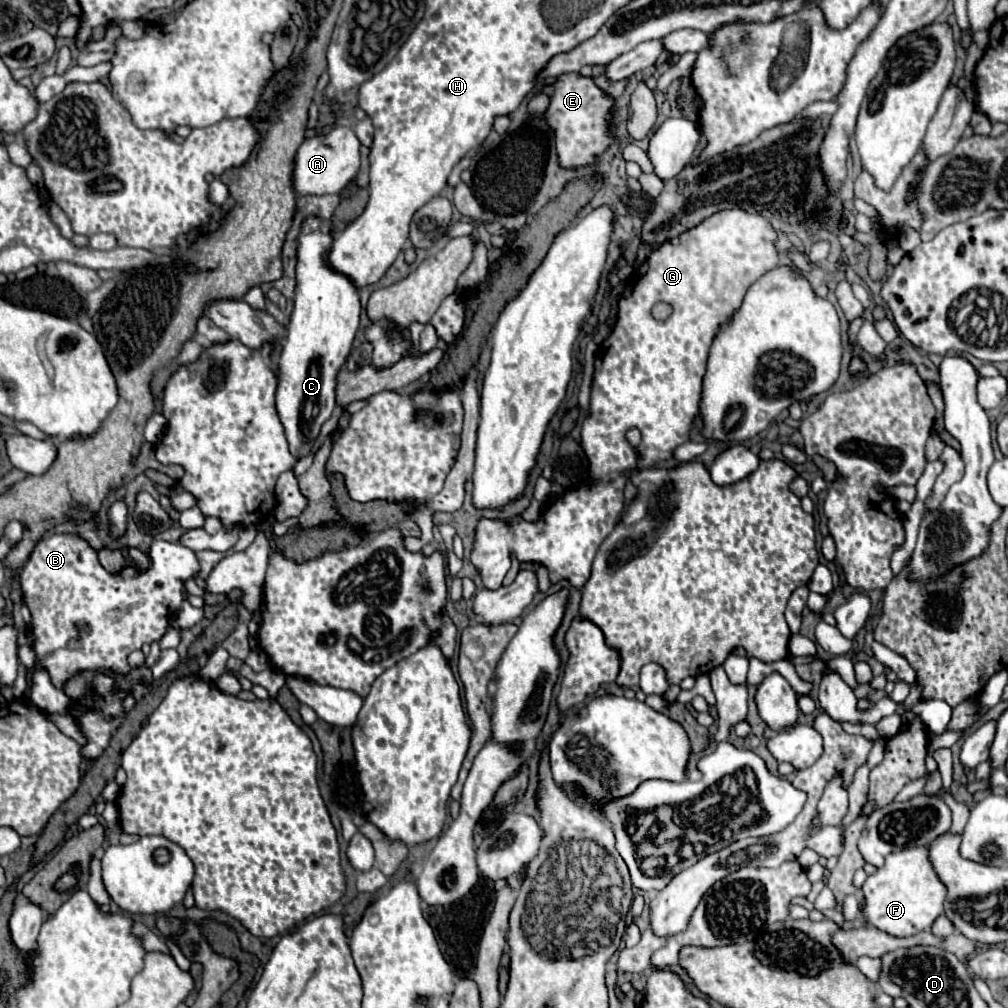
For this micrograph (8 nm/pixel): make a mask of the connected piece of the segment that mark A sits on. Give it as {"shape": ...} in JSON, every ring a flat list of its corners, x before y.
{"shape":[[334,126,324,136,308,138,296,154,294,190,298,196,306,194,340,194,360,170,360,140,350,126]]}

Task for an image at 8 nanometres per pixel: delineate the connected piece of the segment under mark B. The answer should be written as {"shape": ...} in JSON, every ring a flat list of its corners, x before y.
{"shape":[[72,532,72,534,52,534,50,538,40,540,38,546,34,548,34,552,32,552,28,564,24,566,24,570,22,570,22,574,20,574,24,604,28,606,28,610,30,610,30,614,32,614,30,634,34,636,32,646,34,646,34,652,38,654,38,666,42,666,42,670,50,670,50,678,54,678,54,686,62,686,62,690,64,690,64,684,66,684,68,680,72,680,76,674,80,674,80,672,84,672,84,670,90,670,90,672,108,672,108,674,116,674,116,676,126,676,126,674,130,674,130,670,132,670,130,664,128,664,130,652,140,650,144,644,152,644,152,642,162,640,162,636,164,636,166,630,168,630,168,624,174,620,174,610,178,610,180,604,182,604,182,600,184,600,184,596,182,596,182,586,184,586,184,582,186,582,190,576,194,576,198,570,200,570,200,566,198,566,198,560,196,560,194,552,192,552,190,548,186,548,186,546,182,546,182,544,174,544,174,542,154,540,154,542,150,544,148,568,146,568,146,570,140,570,136,564,132,564,132,566,124,566,120,572,112,574,112,572,108,572,108,570,100,564,98,556,96,556,96,550,88,544,88,540,82,538,82,536,76,534,76,532]]}

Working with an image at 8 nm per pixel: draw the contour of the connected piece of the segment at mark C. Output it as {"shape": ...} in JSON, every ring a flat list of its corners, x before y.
{"shape":[[308,218,300,234,298,266,296,266,296,300,290,324,286,326,286,340,276,360,278,390,276,408,286,430,292,456,296,460,308,456,318,440,320,428,330,420,336,408,338,370,344,368,356,330,360,324,360,300,356,286,342,274,324,264,324,254,332,242,330,232,322,230,318,218]]}

